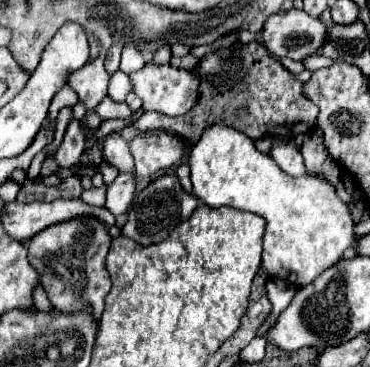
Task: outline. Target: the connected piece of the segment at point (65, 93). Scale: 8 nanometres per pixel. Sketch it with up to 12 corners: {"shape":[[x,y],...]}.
{"shape":[[68,85],[54,96],[47,122],[55,124],[60,110],[78,102],[76,92]]}

